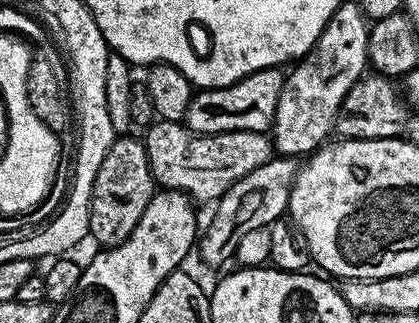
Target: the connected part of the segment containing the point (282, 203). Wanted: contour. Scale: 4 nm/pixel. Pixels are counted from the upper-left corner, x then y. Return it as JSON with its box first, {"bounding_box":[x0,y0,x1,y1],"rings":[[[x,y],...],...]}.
{"bounding_box":[199,157,299,267],"rings":[[[274,157],[269,159],[259,169],[251,169],[247,177],[235,181],[227,193],[216,200],[213,220],[204,224],[199,235],[199,251],[201,259],[209,267],[221,267],[228,259],[232,260],[237,254],[239,241],[251,229],[268,228],[269,224],[282,218],[288,212],[289,198],[293,182],[297,180],[299,163],[293,157]]]}

